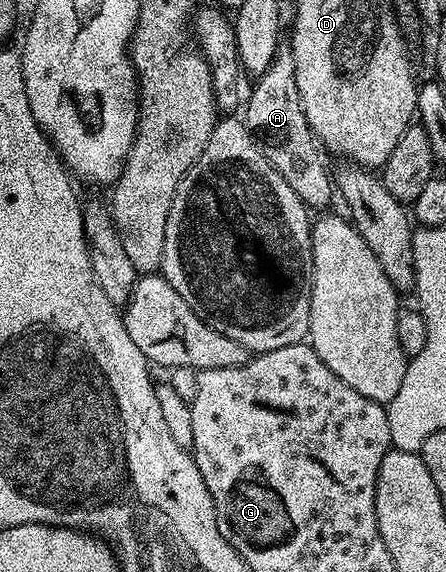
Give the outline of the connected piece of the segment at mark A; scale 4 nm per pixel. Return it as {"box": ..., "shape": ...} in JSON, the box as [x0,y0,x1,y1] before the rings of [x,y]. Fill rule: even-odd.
{"box":[241,45,333,209],"shape":[[[280,45],[275,50],[275,60],[269,65],[269,69],[263,75],[254,80],[255,88],[251,96],[246,96],[245,106],[241,111],[241,118],[247,124],[248,129],[255,137],[263,156],[285,177],[289,189],[297,193],[308,209],[323,207],[333,195],[333,175],[323,164],[319,156],[320,144],[311,133],[311,126],[307,124],[307,118],[303,112],[303,106],[297,93],[297,77],[293,65],[293,53],[290,46]]]}

